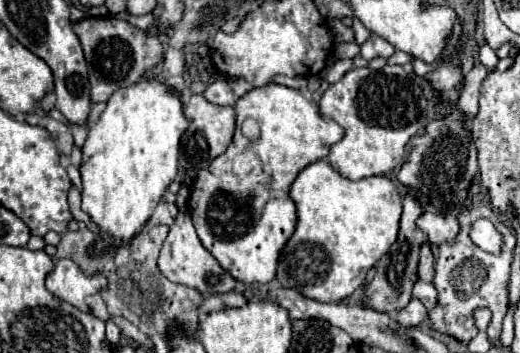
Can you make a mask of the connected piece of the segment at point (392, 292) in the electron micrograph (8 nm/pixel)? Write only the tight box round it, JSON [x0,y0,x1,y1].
[363,191,427,315]

